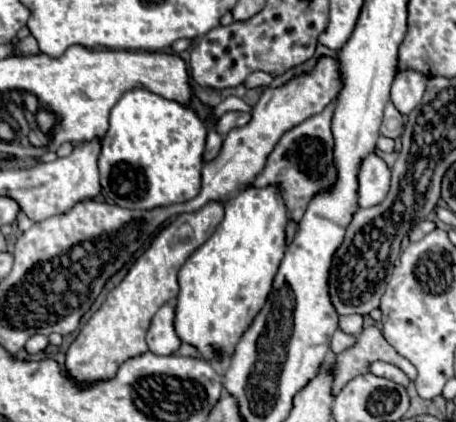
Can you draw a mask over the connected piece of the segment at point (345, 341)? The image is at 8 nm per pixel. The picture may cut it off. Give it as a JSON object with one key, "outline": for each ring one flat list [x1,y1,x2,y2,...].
{"outline":[[338,330,338,332,334,334,334,338,332,338,332,352,334,352,334,354,344,352,344,350,348,350,348,346,352,346,352,342,356,342,354,336,344,334,342,330]]}

